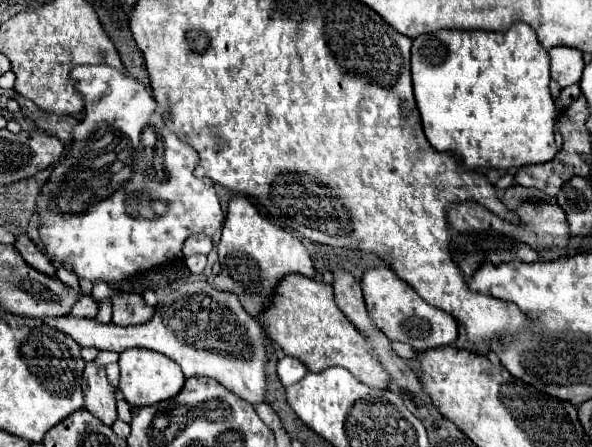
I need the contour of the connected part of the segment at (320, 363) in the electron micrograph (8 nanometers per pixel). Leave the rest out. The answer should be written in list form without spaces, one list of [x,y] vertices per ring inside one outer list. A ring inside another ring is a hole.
[[[297,274],[285,276],[277,286],[273,306],[269,306],[263,316],[263,324],[271,340],[281,346],[285,354],[301,358],[311,372],[321,372],[331,366],[343,366],[367,386],[381,390],[389,388],[389,374],[385,372],[385,368],[381,368],[371,342],[337,308],[333,300],[333,288],[329,284]]]

